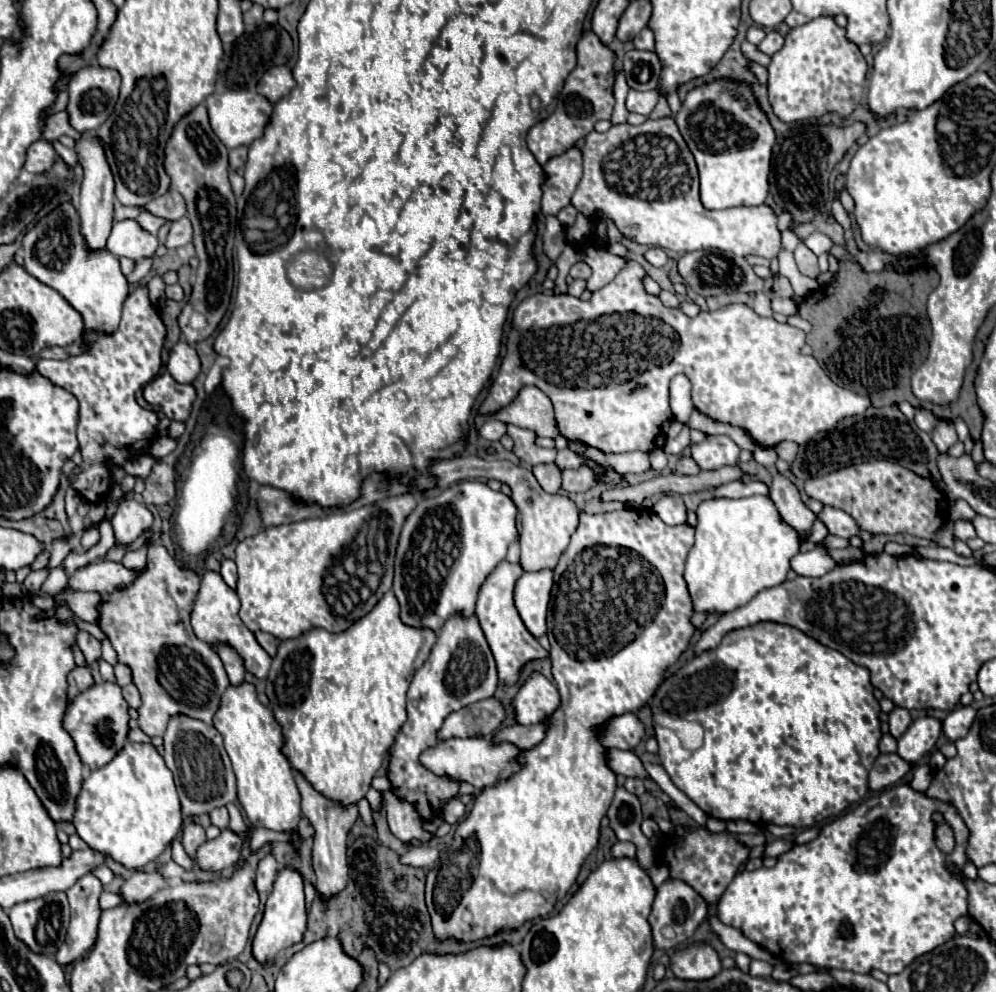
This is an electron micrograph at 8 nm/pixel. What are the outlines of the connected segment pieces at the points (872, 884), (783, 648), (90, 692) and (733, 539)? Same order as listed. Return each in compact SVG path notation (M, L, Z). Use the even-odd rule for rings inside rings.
M895 785L887 791L883 791L881 795L875 797L867 797L867 801L863 801L861 805L857 805L853 811L841 815L839 819L827 823L821 829L821 835L805 845L797 845L795 849L791 849L789 853L781 855L775 867L761 867L755 871L741 871L735 875L735 879L731 881L731 885L725 889L725 893L721 895L719 901L719 919L721 923L729 925L729 927L737 927L747 939L751 939L755 945L759 945L761 949L769 951L775 957L785 957L787 963L797 965L797 963L811 963L817 967L829 967L829 969L847 969L847 971L855 971L855 973L869 973L871 969L881 969L887 975L895 975L901 973L907 965L911 965L911 961L915 961L915 957L921 957L923 953L929 953L931 949L943 945L945 941L949 941L955 935L955 927L953 923L967 915L967 905L969 905L969 893L967 887L963 883L961 871L965 865L965 845L967 845L967 837L969 831L963 823L963 819L957 815L955 807L935 801L935 799L927 799L923 793L913 791L909 785ZM933 813L941 813L945 823L953 829L955 833L955 851L953 853L941 853L935 845L935 829L937 823L933 821Z
M757 623L727 633L717 649L701 653L667 677L653 695L651 707L699 721L705 727L705 743L697 751L685 749L671 729L655 727L655 735L663 769L709 817L805 829L837 817L869 791L867 773L879 757L881 739L881 709L873 697L869 671L795 627Z
M103 681L99 685L91 685L89 689L85 689L69 701L63 717L63 727L75 741L83 765L87 765L89 769L101 769L127 743L129 721L129 703L123 699L121 687L117 683Z
M753 495L745 499L709 499L703 501L697 509L697 527L695 527L695 545L689 551L685 563L685 581L689 587L689 595L693 601L695 613L705 615L725 615L735 611L737 607L747 605L759 591L781 585L787 579L791 569L789 561L799 553L799 537L797 533L785 525L779 517L777 507L769 497Z

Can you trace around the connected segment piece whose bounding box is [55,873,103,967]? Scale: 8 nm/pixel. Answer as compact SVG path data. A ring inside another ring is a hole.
M87 873L71 889L67 889L67 899L71 905L71 923L67 929L67 939L55 955L59 965L69 965L77 959L83 959L87 951L97 941L97 923L99 923L99 893L101 881Z

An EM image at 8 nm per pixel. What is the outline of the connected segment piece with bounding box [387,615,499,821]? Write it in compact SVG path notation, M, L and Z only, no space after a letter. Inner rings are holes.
M459 615L447 619L443 629L439 631L439 637L431 649L429 659L415 673L411 687L407 691L409 717L401 727L401 731L397 733L395 745L389 755L389 771L387 771L393 793L403 801L413 803L415 811L423 821L435 819L443 811L443 807L453 797L459 795L461 781L447 775L431 773L427 767L421 765L419 761L421 753L441 743L439 737L435 737L435 733L439 733L439 725L443 725L449 713L493 697L497 683L499 681L497 681L495 661L485 641L485 635L479 627L479 621L475 617L463 619Z

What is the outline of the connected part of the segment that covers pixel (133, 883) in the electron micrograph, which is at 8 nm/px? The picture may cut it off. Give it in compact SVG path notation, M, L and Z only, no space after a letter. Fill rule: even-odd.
M135 871L131 875L131 879L127 879L123 883L123 887L117 891L117 895L121 895L123 903L143 903L147 899L151 899L159 889L165 887L165 879L153 871L153 873L145 873L145 871Z

